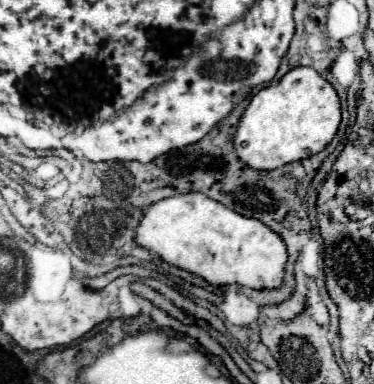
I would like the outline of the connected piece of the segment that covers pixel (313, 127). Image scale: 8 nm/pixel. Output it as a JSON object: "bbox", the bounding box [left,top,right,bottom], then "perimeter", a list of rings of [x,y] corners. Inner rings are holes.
{"bbox":[232,66,340,170],"perimeter":[[[296,66],[276,86],[256,92],[246,106],[232,144],[238,158],[254,170],[274,170],[320,152],[340,126],[340,98],[314,68]]]}

